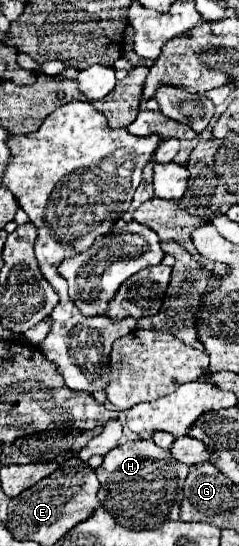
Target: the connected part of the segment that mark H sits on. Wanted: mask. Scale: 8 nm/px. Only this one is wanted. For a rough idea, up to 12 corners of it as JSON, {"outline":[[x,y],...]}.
{"outline":[[152,440],[112,448],[96,476],[124,528],[176,520],[188,466]]}

